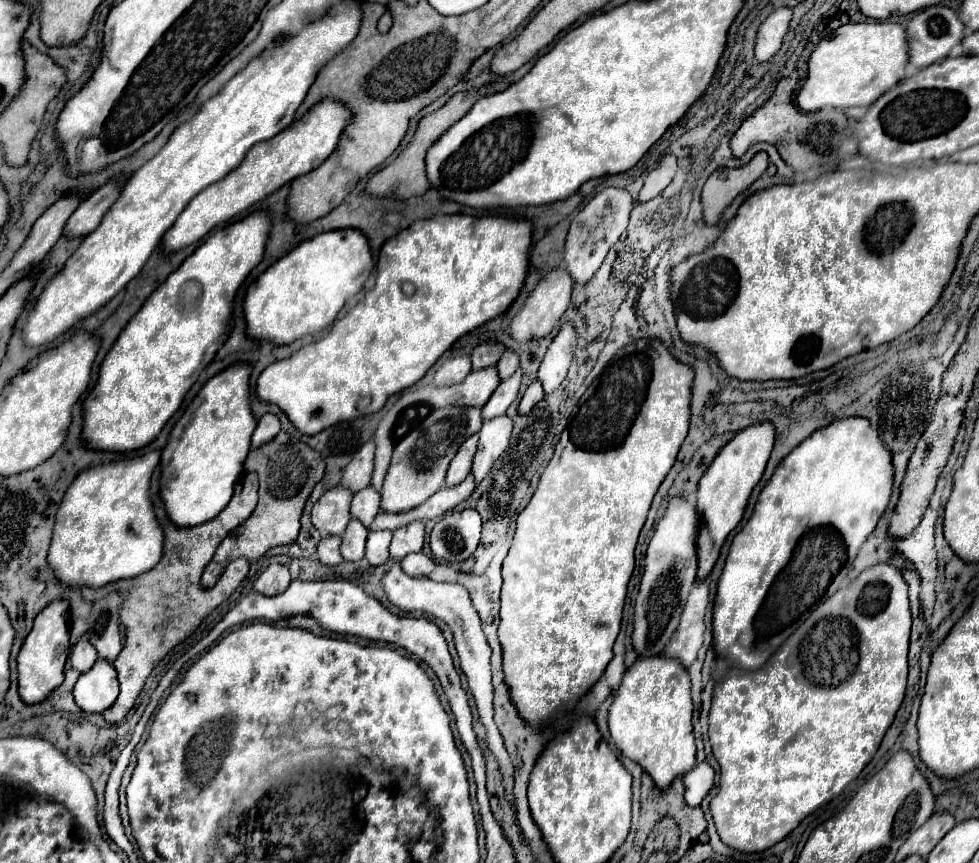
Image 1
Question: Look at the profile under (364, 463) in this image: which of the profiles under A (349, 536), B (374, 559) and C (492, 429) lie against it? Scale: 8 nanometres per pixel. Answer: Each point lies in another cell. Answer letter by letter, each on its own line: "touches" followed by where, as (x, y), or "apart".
A: apart
B: apart
C: apart

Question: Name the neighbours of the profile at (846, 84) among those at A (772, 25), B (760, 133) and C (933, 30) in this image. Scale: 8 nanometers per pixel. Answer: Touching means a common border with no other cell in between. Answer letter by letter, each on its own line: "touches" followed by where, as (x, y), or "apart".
A: apart
B: touches (814, 110)
C: touches (907, 42)

